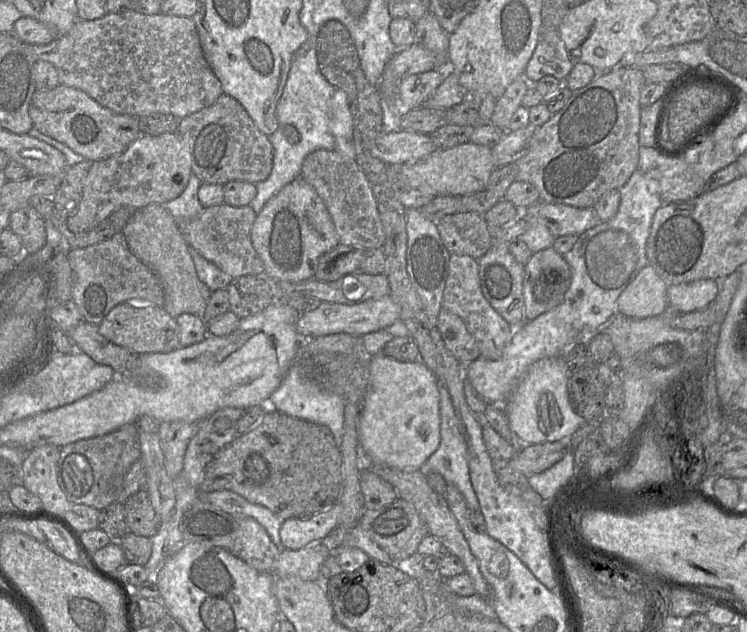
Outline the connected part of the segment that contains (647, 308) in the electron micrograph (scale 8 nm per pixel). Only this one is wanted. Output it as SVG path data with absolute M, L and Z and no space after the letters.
M647 265L621 292L617 299L618 314L630 318L647 318L668 308L667 283Z

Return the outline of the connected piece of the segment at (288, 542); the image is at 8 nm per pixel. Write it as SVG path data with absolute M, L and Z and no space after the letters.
M338 501L329 509L309 517L290 518L280 528L281 548L299 550L312 542L318 542L337 526L341 513Z

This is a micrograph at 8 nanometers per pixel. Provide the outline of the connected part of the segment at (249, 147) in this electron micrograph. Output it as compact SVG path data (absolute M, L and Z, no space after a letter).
M223 93L213 105L182 118L177 133L187 145L192 173L201 180L202 184L225 185L230 181L256 184L271 174L274 149L269 137L257 128L241 103L230 95Z

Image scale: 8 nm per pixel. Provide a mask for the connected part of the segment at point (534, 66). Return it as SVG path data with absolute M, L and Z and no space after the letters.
M544 29L524 73L530 83L536 83L547 75L563 82L573 66L559 31Z

